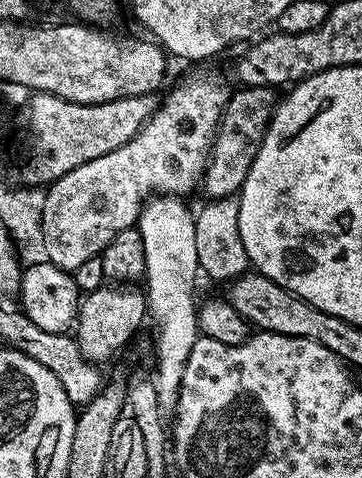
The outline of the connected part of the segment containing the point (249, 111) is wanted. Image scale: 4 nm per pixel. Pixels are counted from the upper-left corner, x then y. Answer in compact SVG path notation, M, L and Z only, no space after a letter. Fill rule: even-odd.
M246 86L230 93L204 173L206 199L232 198L240 191L255 156L261 151L261 143L267 137L269 121L273 119L273 111L279 101L278 95L273 94L276 93L267 86Z

